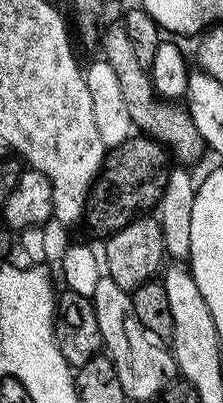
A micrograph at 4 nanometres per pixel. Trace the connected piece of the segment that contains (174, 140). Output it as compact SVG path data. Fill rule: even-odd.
M108 25L101 34L102 57L109 64L109 68L113 68L117 80L121 83L121 93L125 96L125 105L129 107L132 127L167 147L172 159L180 158L183 161L180 163L183 164L197 161L202 154L205 154L201 132L197 132L193 120L182 105L156 95L151 75L148 70L141 68L141 63L133 53L133 48L129 45L129 36L124 32L122 25L110 26Z

